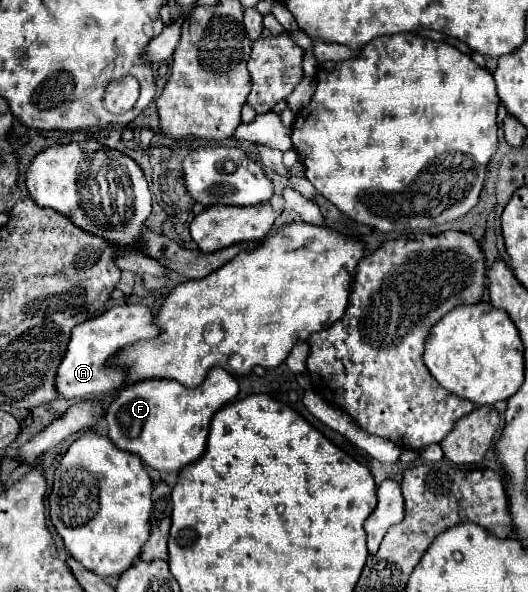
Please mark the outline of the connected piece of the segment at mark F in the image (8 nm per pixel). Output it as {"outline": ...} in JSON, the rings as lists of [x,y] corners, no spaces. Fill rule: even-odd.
{"outline":[[[212,367],[206,379],[194,389],[172,379],[136,381],[120,387],[114,395],[106,413],[108,437],[114,445],[136,453],[146,465],[158,471],[180,471],[184,465],[202,457],[212,415],[226,403],[234,401],[236,395],[236,379],[220,367]]]}

